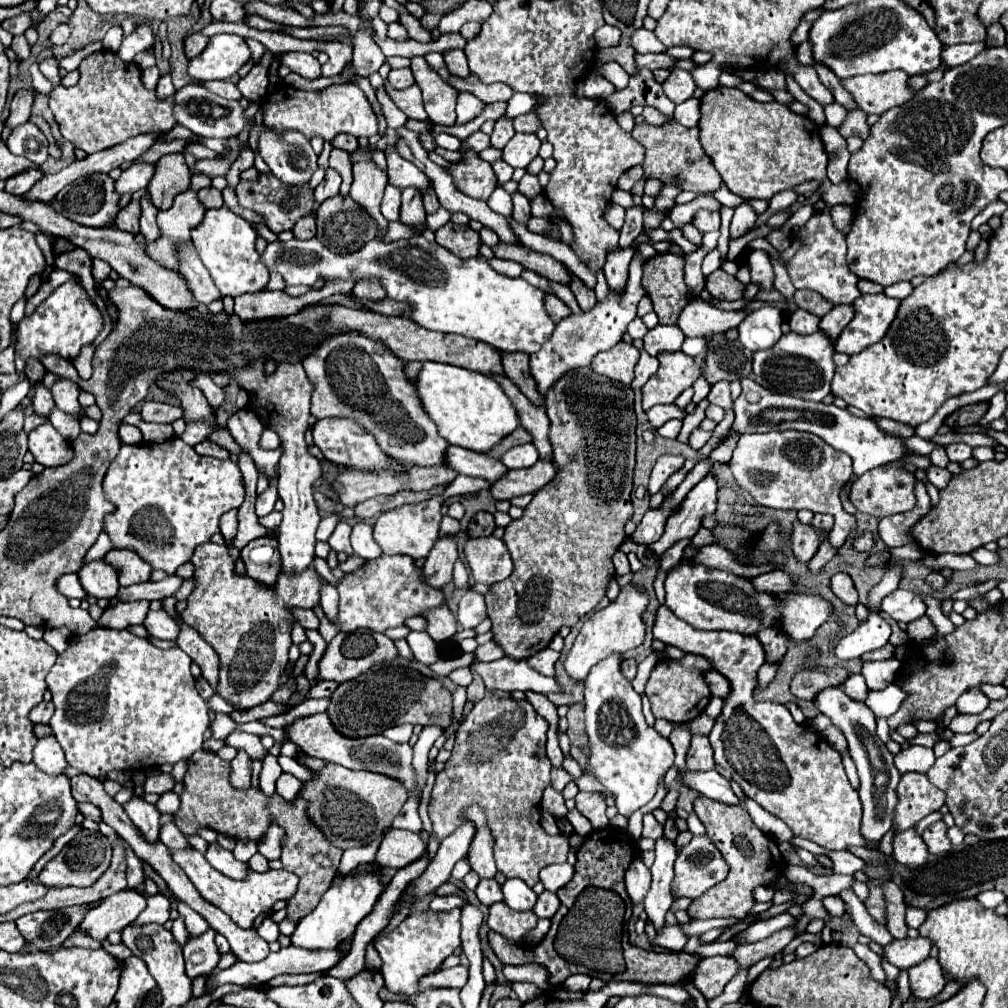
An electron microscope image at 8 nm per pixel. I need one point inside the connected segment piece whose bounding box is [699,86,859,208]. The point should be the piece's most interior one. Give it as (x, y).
(759, 149)

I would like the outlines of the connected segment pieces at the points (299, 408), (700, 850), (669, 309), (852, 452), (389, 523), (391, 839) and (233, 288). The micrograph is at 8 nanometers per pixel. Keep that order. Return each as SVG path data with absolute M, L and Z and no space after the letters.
M253 364L251 368L239 368L235 372L237 382L249 392L249 408L263 420L265 428L271 428L279 434L283 456L279 460L281 474L279 474L279 498L285 502L283 508L283 522L277 532L279 540L279 552L283 562L285 574L301 574L313 564L315 558L315 532L321 522L321 516L317 512L311 486L315 480L321 478L321 464L315 456L307 452L305 442L305 430L307 430L307 418L309 418L309 398L311 398L311 382L305 376L305 370L301 364L279 364L273 374L265 374L261 364Z
M693 836L693 840L677 854L675 878L671 896L699 898L711 886L727 878L727 864L707 836Z
M665 252L649 258L643 266L643 288L655 304L659 324L675 324L691 298L683 282L683 264L681 256Z
M741 378L743 392L735 400L735 422L731 430L739 434L749 434L749 432L771 432L771 430L801 430L801 432L811 432L819 438L823 438L829 446L835 450L847 452L853 460L853 472L855 476L865 474L871 468L883 466L887 462L901 460L901 456L907 454L901 438L889 436L881 432L871 418L855 418L847 410L841 410L833 404L811 404L809 400L799 400L795 396L783 396L765 390L751 378Z
M449 494L435 496L421 504L405 504L399 508L393 508L389 512L383 512L375 526L373 526L373 538L381 546L385 554L409 554L413 558L425 558L429 550L433 548L435 540L439 538L439 526L441 526L441 502L449 498Z
M389 828L383 836L375 862L383 868L405 868L407 864L415 862L425 852L425 844L419 834L399 828Z
M227 206L207 210L205 220L195 232L191 232L195 250L209 270L215 286L223 296L239 296L247 292L259 292L269 282L269 272L263 268L259 260L259 252L255 250L255 238L257 232L253 230L251 222L235 216Z

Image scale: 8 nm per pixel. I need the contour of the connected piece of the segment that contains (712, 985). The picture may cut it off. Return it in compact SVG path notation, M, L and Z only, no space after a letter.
M709 956L699 960L693 970L693 984L703 992L707 1000L719 996L725 984L735 976L737 960L731 956Z

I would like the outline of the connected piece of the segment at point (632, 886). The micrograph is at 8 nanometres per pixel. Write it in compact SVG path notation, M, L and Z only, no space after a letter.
M637 854L631 862L631 868L625 872L625 890L633 904L641 904L647 896L647 888L651 888L651 872L641 862L641 856Z

